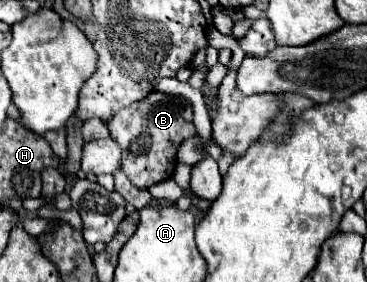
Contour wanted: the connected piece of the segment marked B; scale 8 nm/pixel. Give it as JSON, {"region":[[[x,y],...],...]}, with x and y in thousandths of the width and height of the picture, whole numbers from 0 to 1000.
{"region":[[[420,323],[409,344],[322,394],[294,429],[300,486],[332,528],[332,606],[365,663],[409,670],[414,656],[469,628],[490,507],[529,479],[523,401],[523,365],[512,351]]]}

